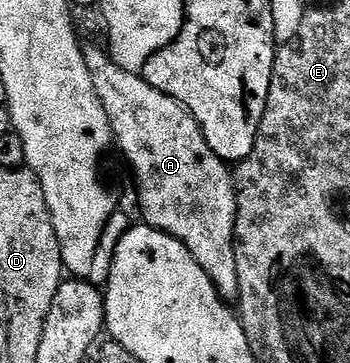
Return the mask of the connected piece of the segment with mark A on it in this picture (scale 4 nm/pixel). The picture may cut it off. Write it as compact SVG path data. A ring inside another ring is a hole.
M84 45L83 59L85 60L85 66L89 68L89 76L93 76L93 88L97 88L97 96L105 108L105 116L109 116L114 145L117 150L119 146L120 152L127 157L127 162L131 165L132 172L135 173L135 186L139 189L139 206L143 209L142 221L148 226L157 228L161 232L181 240L181 244L185 244L185 248L189 248L193 260L197 260L197 264L201 264L201 268L205 268L205 272L213 280L219 295L224 300L238 299L239 285L237 284L237 256L235 255L235 179L228 163L219 158L217 152L213 152L213 148L209 148L197 120L183 107L183 103L173 100L169 96L165 96L165 92L153 88L153 84L149 84L143 79L142 73L125 72L125 68L121 68L104 47L102 50L99 46Z

